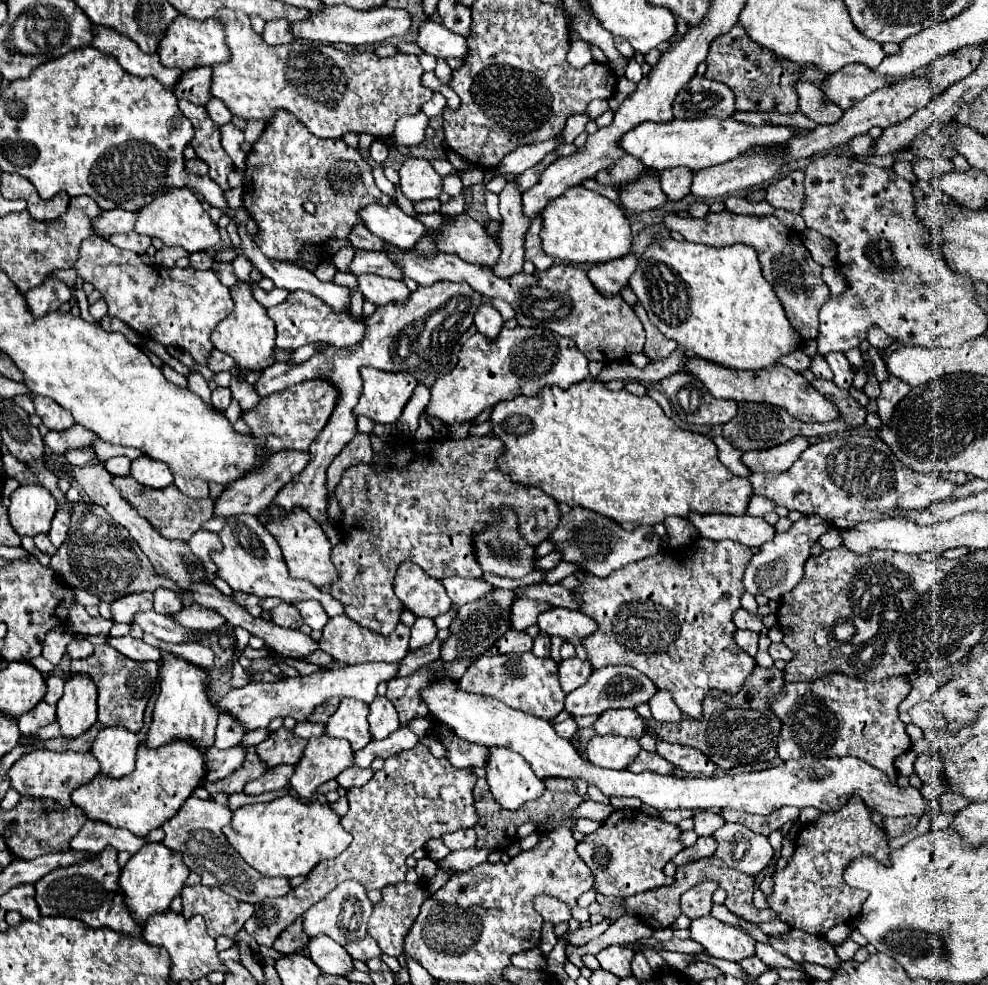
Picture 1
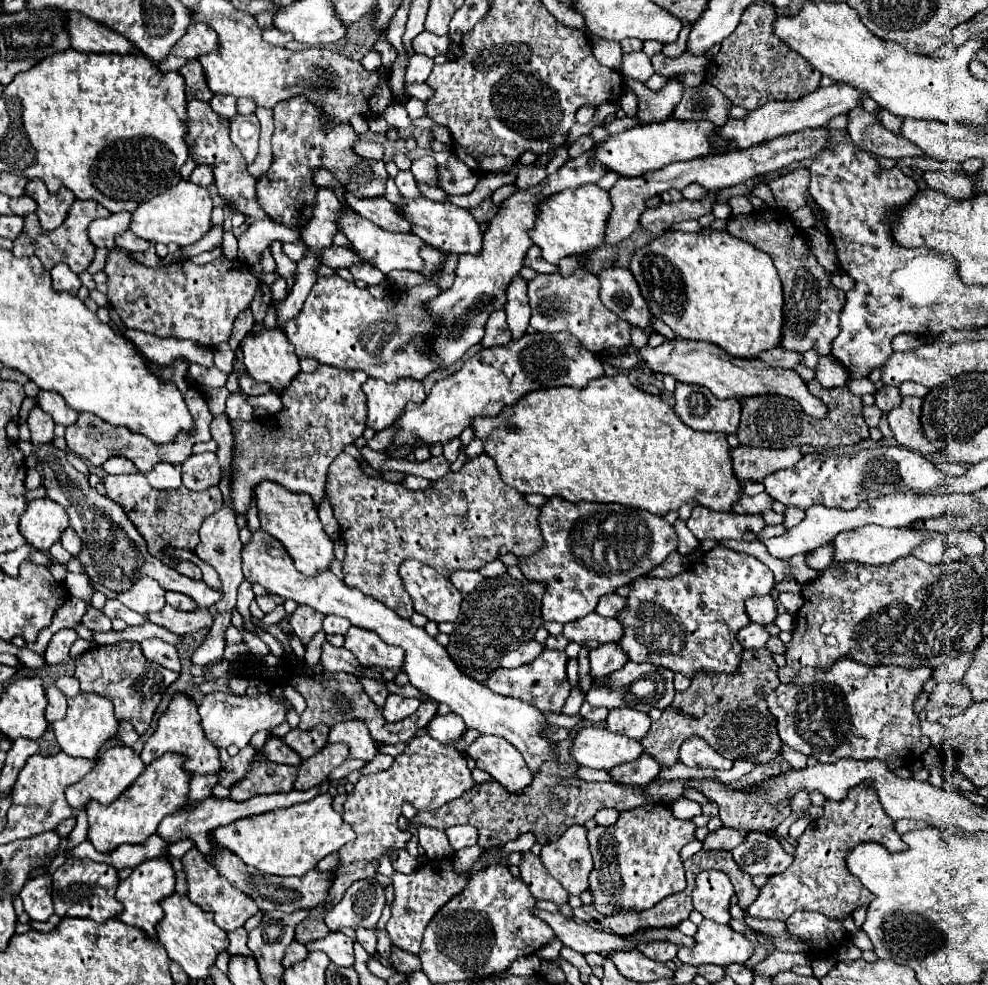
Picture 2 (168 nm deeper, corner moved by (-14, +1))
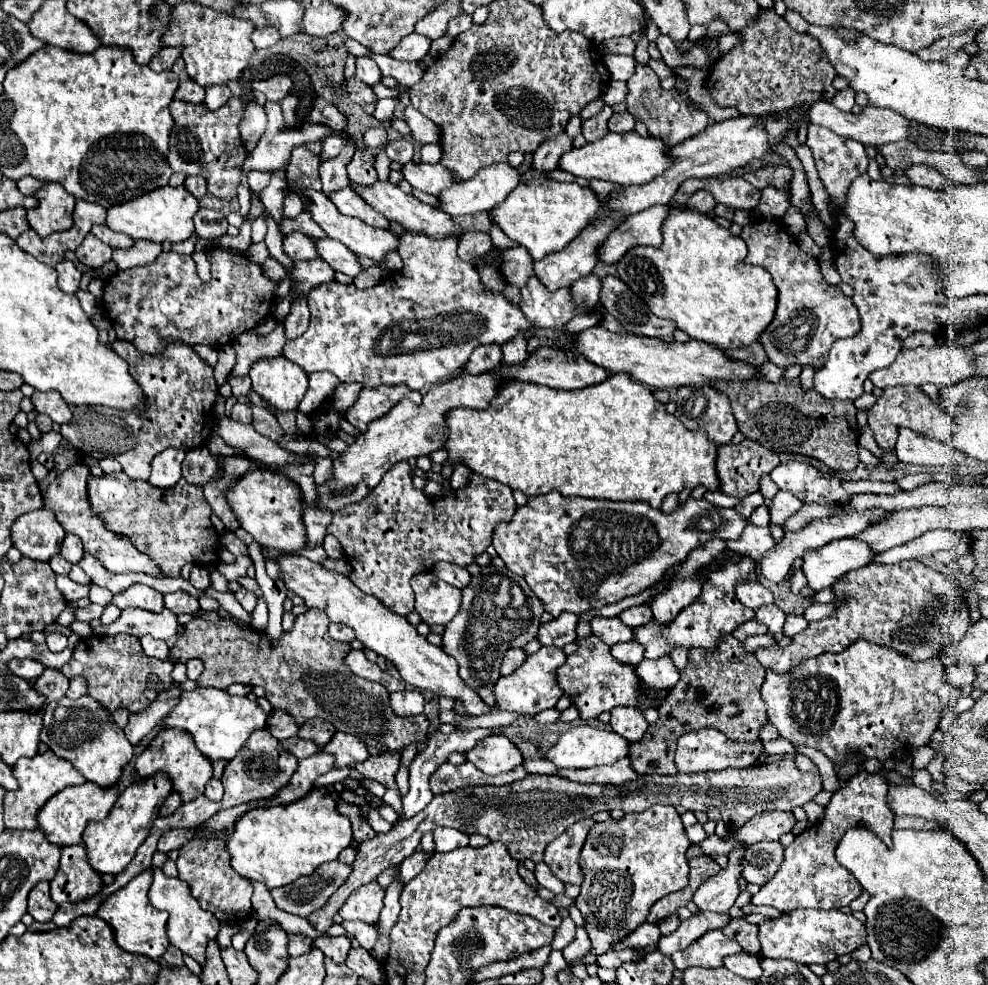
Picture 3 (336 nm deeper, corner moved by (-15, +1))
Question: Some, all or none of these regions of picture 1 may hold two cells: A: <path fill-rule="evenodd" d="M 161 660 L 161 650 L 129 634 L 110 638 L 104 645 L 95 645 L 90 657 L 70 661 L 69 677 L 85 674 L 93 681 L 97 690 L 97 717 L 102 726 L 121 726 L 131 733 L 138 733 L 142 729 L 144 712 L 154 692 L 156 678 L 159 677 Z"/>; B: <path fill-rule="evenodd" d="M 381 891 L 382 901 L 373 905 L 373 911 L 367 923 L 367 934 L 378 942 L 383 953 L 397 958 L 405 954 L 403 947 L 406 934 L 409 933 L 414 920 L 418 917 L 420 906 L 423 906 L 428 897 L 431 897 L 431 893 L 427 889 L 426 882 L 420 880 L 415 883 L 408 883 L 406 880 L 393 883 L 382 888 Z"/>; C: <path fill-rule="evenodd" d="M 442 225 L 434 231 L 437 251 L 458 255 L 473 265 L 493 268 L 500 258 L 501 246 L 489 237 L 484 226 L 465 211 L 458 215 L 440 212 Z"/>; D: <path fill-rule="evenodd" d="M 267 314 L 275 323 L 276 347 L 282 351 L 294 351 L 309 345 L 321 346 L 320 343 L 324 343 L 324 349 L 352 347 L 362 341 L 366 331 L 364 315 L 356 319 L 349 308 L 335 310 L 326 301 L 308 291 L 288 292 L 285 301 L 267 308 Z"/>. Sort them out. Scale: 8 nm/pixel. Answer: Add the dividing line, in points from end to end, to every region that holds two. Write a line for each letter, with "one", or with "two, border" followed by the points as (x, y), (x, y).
A: two, border (107, 644), (110, 644), (133, 660), (152, 660), (158, 664)
B: one
C: one
D: one

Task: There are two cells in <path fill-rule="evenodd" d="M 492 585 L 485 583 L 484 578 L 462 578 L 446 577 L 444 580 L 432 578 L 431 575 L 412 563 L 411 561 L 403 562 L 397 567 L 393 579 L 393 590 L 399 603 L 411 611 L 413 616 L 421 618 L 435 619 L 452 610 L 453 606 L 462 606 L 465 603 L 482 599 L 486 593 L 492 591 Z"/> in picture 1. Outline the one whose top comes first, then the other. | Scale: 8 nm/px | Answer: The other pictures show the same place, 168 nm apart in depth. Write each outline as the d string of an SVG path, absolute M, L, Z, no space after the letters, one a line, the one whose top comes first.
M411 561L403 562L397 567L393 590L399 603L416 618L435 619L453 608L452 600L444 590L441 580L424 573Z
M446 577L441 580L444 590L453 606L462 606L465 603L482 599L486 593L492 591L492 585L485 583L484 578Z

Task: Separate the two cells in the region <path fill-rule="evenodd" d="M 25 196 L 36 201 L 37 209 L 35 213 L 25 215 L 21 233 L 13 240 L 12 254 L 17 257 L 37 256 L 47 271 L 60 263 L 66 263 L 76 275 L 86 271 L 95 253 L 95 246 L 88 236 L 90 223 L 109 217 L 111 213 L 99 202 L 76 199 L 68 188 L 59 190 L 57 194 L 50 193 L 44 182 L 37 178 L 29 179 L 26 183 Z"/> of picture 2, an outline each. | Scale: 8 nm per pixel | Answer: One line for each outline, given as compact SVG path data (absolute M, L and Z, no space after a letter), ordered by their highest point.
M29 179L25 186L25 196L36 201L35 215L44 231L51 232L59 228L75 202L76 196L68 188L63 188L57 194L50 193L42 180Z
M75 199L64 223L48 232L42 229L35 213L28 213L25 215L20 235L13 240L12 254L17 257L37 256L47 271L52 270L57 264L66 263L76 275L82 274L94 260L95 246L88 236L90 223L99 218L109 217L109 214L111 213L99 205L99 202Z

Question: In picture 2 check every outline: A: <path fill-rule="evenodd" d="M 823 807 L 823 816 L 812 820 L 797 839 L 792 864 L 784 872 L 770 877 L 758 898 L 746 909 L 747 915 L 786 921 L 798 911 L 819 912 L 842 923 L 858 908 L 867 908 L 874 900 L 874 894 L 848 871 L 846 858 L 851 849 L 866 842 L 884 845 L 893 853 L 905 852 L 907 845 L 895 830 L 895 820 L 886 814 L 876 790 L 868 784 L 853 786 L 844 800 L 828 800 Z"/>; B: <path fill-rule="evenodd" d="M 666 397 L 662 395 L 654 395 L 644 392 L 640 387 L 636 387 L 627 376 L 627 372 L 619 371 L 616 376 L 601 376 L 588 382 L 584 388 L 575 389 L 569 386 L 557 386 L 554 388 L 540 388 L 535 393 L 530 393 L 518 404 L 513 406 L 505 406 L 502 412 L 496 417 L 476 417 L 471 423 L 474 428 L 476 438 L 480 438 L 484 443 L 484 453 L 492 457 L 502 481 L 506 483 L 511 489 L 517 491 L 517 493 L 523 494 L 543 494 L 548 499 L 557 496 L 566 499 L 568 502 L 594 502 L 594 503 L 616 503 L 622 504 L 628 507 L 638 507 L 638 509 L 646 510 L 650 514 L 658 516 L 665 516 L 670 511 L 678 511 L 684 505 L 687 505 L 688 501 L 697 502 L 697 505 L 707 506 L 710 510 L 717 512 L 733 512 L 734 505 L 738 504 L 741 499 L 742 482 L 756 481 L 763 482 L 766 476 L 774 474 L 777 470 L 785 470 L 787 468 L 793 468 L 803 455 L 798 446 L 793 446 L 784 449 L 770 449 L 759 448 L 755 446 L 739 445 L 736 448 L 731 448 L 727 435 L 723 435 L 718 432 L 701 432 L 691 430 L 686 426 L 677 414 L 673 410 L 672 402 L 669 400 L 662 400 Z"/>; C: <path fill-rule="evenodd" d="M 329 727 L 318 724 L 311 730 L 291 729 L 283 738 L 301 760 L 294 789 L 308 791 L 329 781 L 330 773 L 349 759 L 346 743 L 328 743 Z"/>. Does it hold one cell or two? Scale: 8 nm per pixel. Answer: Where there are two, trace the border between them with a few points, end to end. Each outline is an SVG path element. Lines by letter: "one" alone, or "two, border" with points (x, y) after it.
A: one
B: two, border (733, 448), (730, 451), (730, 464), (733, 474), (741, 482)
C: two, border (327, 743), (316, 753), (301, 761)

